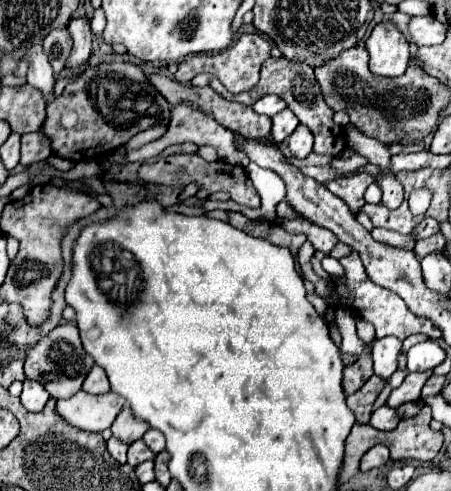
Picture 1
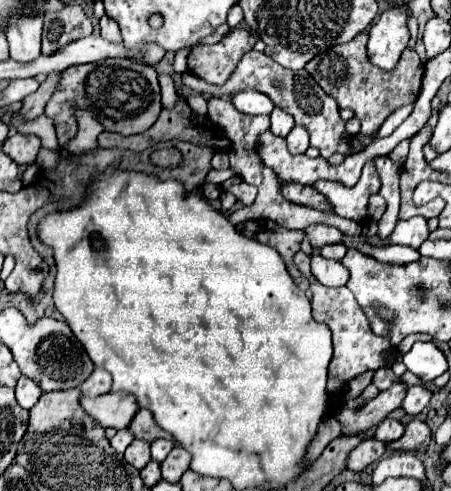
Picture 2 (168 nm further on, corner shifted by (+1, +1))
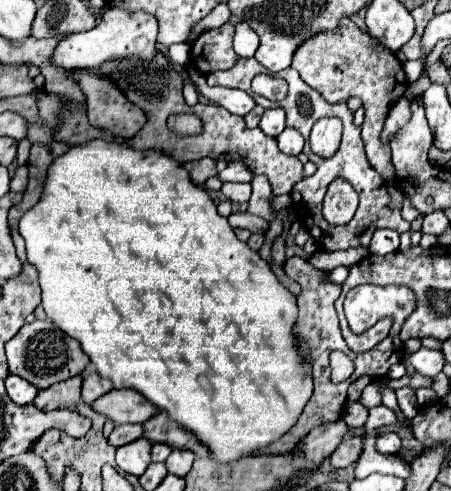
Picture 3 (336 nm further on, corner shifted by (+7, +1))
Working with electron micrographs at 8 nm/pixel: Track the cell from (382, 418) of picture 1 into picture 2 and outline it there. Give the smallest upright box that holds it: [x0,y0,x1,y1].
[375,418,403,442]

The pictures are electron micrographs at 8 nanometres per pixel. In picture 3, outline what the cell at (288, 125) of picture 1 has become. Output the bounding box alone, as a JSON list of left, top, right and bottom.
[259,108,285,136]

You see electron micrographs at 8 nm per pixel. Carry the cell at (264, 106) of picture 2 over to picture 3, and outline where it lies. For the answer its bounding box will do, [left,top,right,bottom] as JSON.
[189,68,255,116]

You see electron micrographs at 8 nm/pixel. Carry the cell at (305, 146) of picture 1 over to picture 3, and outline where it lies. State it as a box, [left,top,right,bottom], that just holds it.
[277,128,303,156]

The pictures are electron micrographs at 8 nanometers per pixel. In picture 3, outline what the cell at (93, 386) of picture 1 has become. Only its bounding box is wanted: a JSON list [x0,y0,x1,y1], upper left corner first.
[81,372,113,404]

